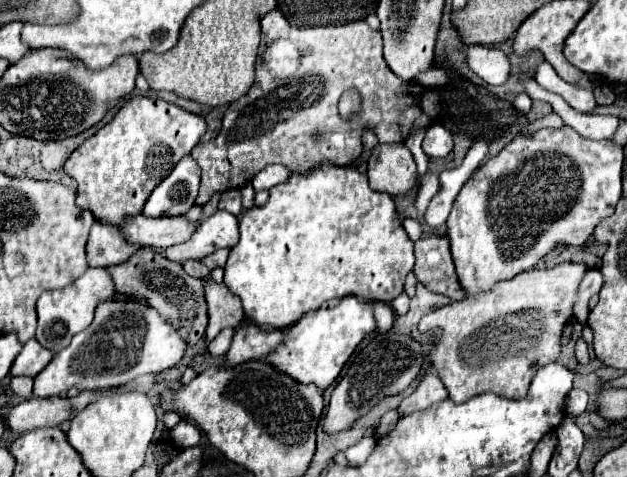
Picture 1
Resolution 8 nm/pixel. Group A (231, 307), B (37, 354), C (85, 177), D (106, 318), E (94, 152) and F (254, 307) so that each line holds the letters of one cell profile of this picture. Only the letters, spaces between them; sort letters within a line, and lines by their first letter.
A
B
C E
D
F

